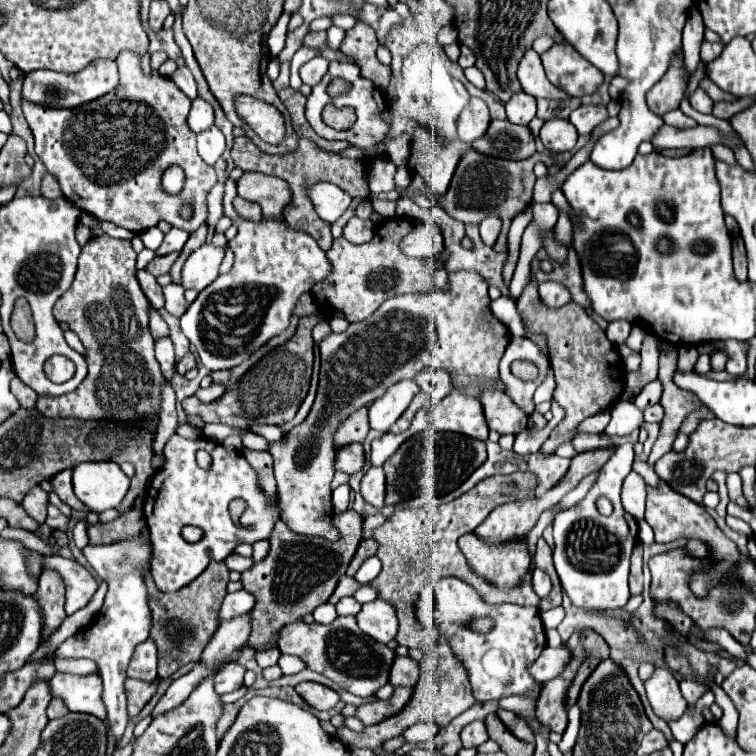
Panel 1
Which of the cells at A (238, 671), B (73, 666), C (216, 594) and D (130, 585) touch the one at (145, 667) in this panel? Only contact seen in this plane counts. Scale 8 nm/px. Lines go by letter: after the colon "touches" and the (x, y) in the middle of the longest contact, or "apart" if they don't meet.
A: apart
B: apart
C: touches (156, 656)
D: touches (131, 656)

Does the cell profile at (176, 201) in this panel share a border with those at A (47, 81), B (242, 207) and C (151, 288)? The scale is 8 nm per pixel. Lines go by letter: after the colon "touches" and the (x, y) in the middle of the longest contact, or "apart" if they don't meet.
A: touches (78, 104)
B: apart
C: apart

